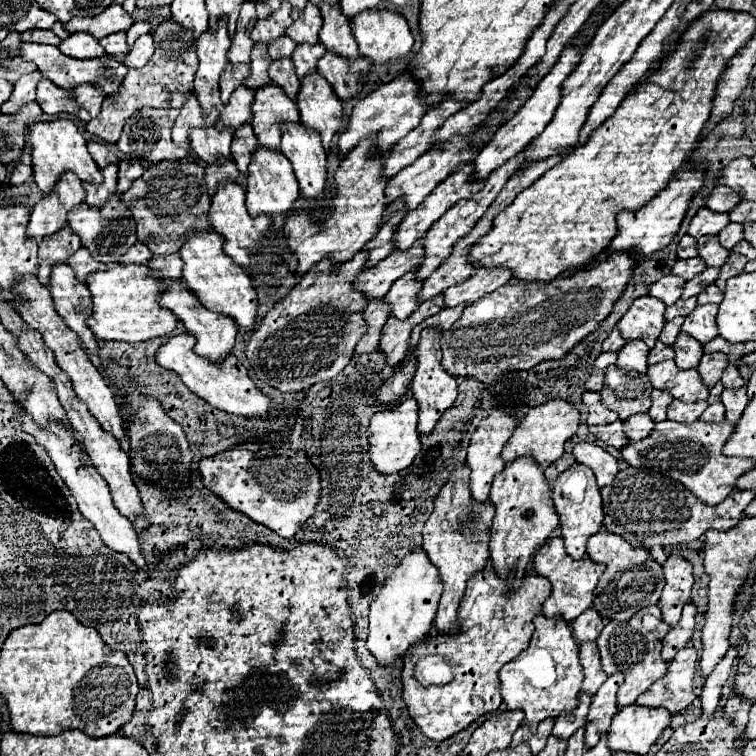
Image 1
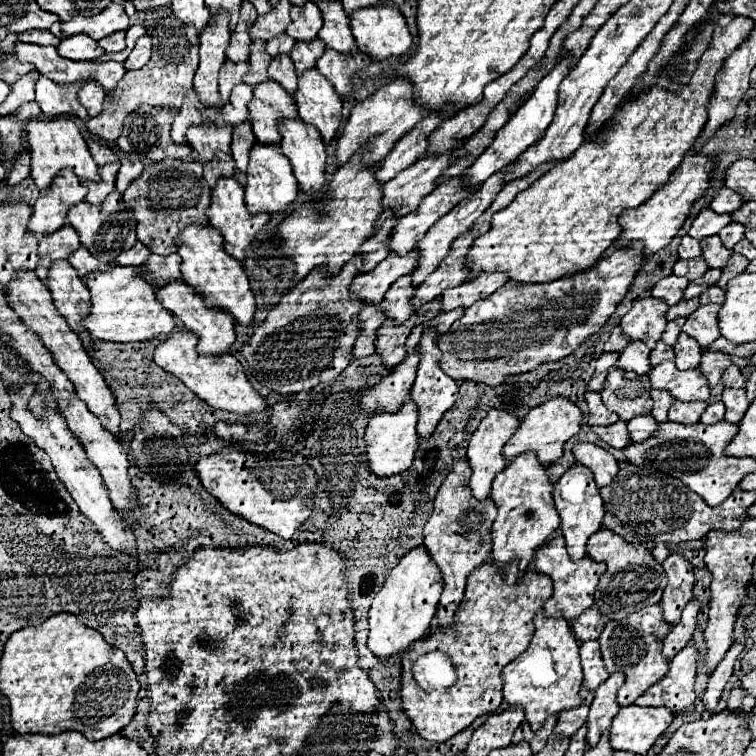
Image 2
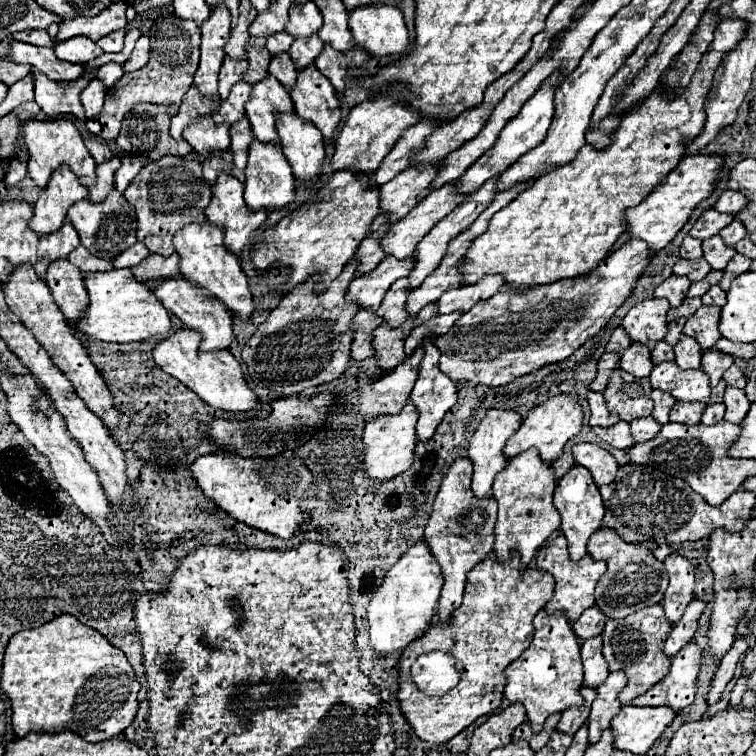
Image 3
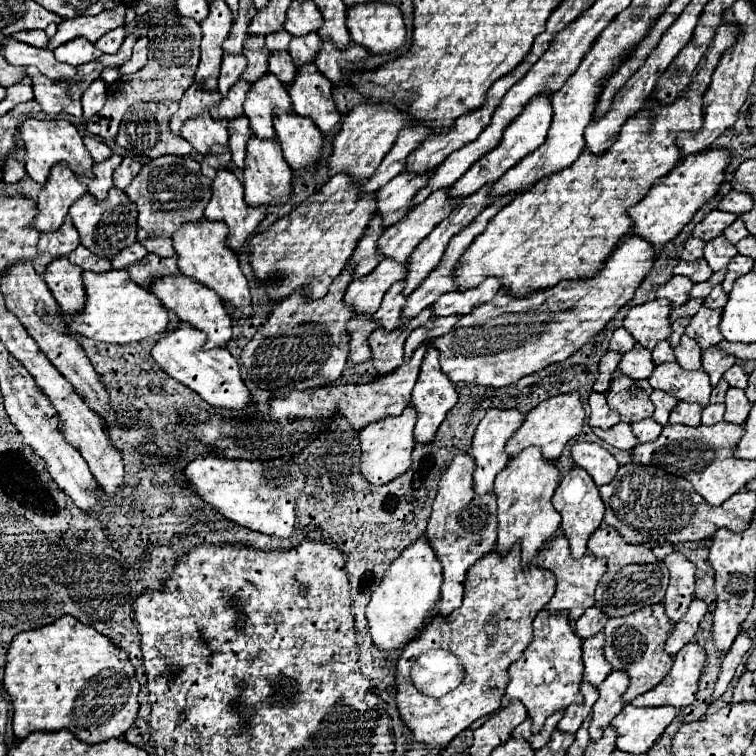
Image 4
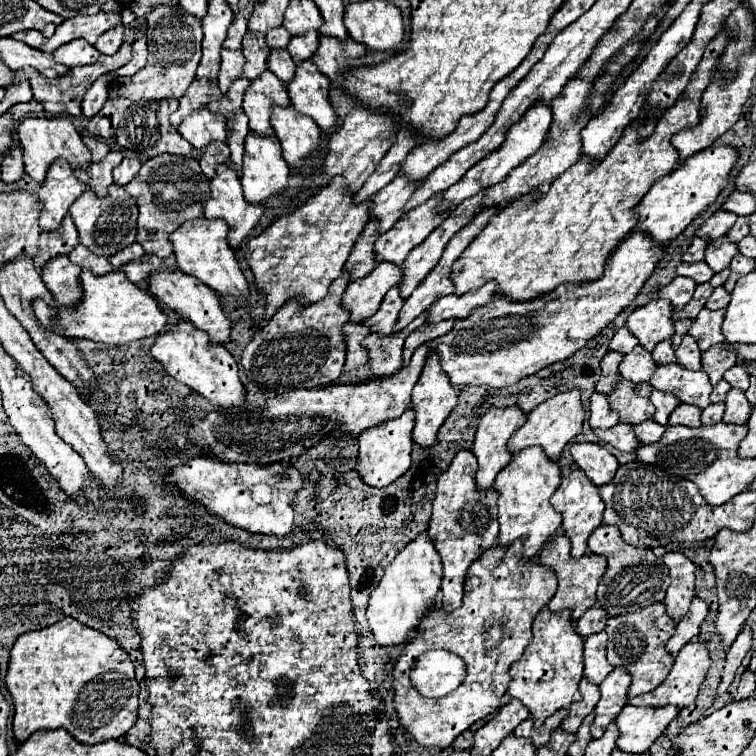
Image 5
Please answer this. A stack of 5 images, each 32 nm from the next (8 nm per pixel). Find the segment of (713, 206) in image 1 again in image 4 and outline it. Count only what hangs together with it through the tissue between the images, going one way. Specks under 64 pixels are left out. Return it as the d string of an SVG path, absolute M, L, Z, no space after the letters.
M730 190L730 192L720 200L718 210L732 212L732 214L742 214L742 212L748 212L748 210L752 208L752 204L754 204L754 200L752 200L748 194Z

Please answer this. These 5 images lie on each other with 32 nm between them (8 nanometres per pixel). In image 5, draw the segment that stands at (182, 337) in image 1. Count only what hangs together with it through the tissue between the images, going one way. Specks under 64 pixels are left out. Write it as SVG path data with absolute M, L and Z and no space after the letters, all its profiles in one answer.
M180 320L174 328L160 334L150 352L172 378L190 386L208 402L222 408L244 406L246 388L238 378L238 362L234 356L224 346L208 346L208 334L192 328L186 320Z

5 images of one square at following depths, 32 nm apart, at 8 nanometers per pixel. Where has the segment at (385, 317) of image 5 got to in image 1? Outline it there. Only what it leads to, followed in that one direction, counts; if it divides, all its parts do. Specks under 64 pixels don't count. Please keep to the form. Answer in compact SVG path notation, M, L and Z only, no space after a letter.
M416 270L404 274L392 284L390 292L384 296L384 300L392 304L392 316L404 320L418 308L420 300L416 300L416 292L420 292L420 284L422 282L416 280Z

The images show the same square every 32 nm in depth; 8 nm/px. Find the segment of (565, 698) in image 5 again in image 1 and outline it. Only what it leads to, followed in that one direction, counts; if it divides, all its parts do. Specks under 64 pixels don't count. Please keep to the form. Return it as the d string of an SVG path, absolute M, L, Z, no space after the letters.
M538 614L534 618L534 634L530 646L500 670L500 692L508 710L522 710L526 714L526 726L536 732L536 726L544 718L556 718L564 712L572 712L578 706L578 692L584 680L582 664L578 660L578 642L572 630L562 618L546 618Z

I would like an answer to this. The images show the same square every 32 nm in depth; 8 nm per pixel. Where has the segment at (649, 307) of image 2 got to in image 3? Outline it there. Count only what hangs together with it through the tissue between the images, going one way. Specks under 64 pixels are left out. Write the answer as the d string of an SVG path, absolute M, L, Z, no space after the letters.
M646 298L634 304L634 308L630 308L630 312L622 318L622 328L632 340L642 342L652 350L668 330L668 308L670 304L664 298Z

